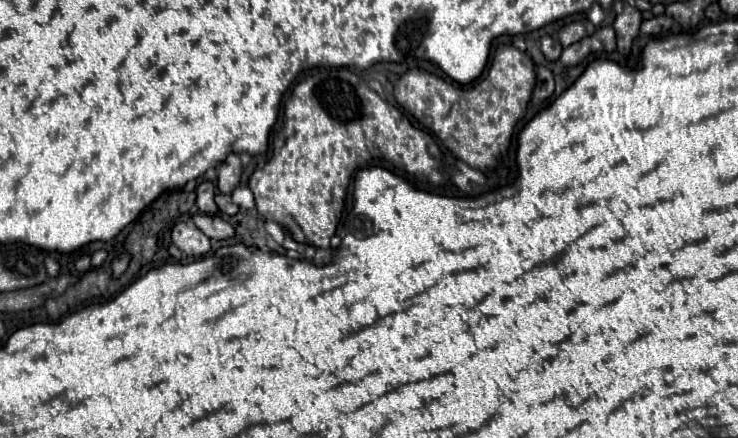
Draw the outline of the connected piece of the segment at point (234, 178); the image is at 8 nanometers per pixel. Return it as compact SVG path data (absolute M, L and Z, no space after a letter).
M229 155L221 167L219 167L219 193L225 193L225 195L231 195L233 189L239 185L239 179L241 179L241 161L239 161L239 155Z

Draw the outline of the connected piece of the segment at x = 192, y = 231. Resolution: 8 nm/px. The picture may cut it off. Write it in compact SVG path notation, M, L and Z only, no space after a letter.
M185 221L177 223L173 227L171 237L173 237L173 243L189 257L201 257L211 249L209 237L201 229L197 229L193 223L185 223Z

